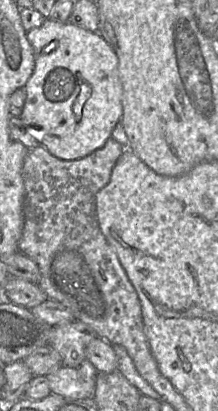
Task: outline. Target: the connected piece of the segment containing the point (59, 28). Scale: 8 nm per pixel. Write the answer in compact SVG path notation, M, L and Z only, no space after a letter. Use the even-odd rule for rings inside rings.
M46 18L41 26L27 31L26 35L33 48L35 67L24 86L26 100L20 115L21 120L31 126L36 133L42 133L41 145L62 160L80 159L103 147L123 115L123 88L115 51L98 32L89 31L70 22L57 22L50 18ZM82 83L90 86L91 94L80 107L75 108L75 101L80 94Z

